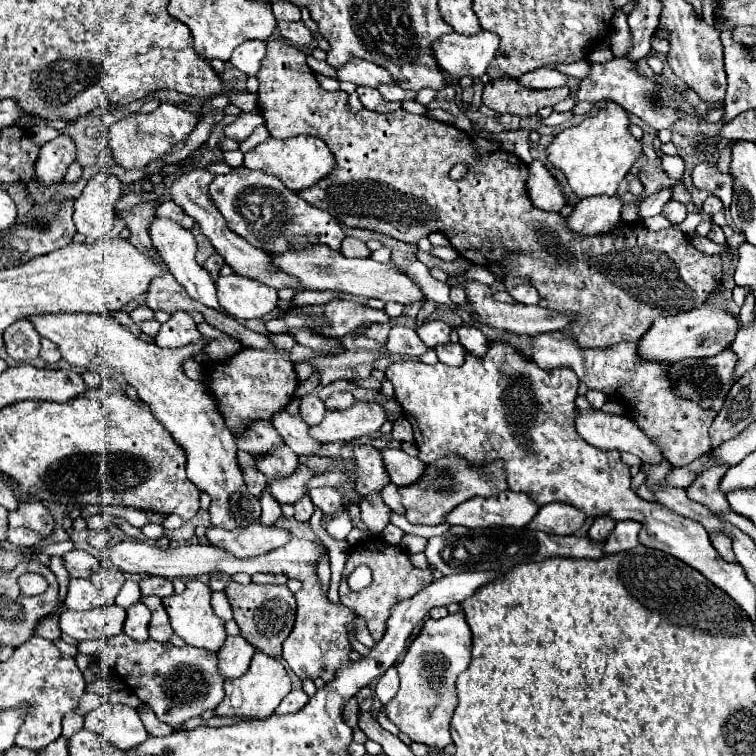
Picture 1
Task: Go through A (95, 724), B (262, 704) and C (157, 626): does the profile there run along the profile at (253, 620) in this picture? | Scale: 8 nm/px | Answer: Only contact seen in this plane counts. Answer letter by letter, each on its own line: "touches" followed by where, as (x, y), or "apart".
A: apart
B: touches (265, 653)
C: apart

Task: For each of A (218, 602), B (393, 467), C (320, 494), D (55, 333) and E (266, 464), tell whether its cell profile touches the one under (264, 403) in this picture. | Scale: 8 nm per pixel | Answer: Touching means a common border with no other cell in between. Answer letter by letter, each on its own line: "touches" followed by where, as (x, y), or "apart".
A: apart
B: apart
C: apart
D: touches (218, 410)
E: apart

